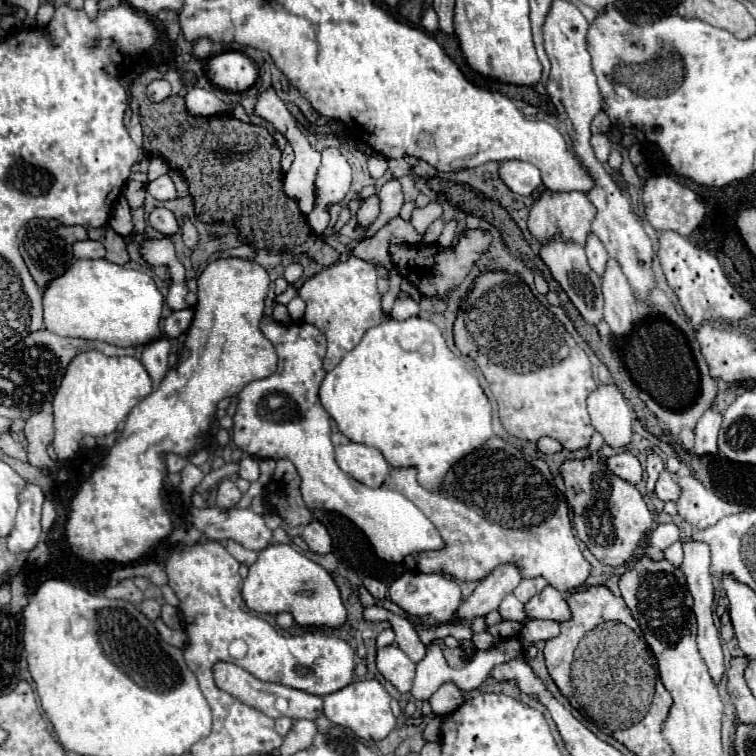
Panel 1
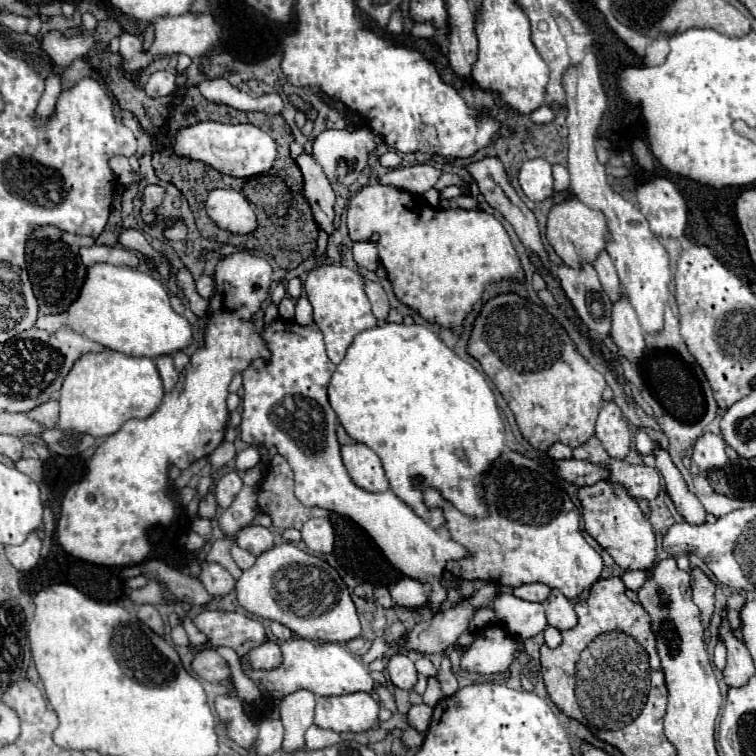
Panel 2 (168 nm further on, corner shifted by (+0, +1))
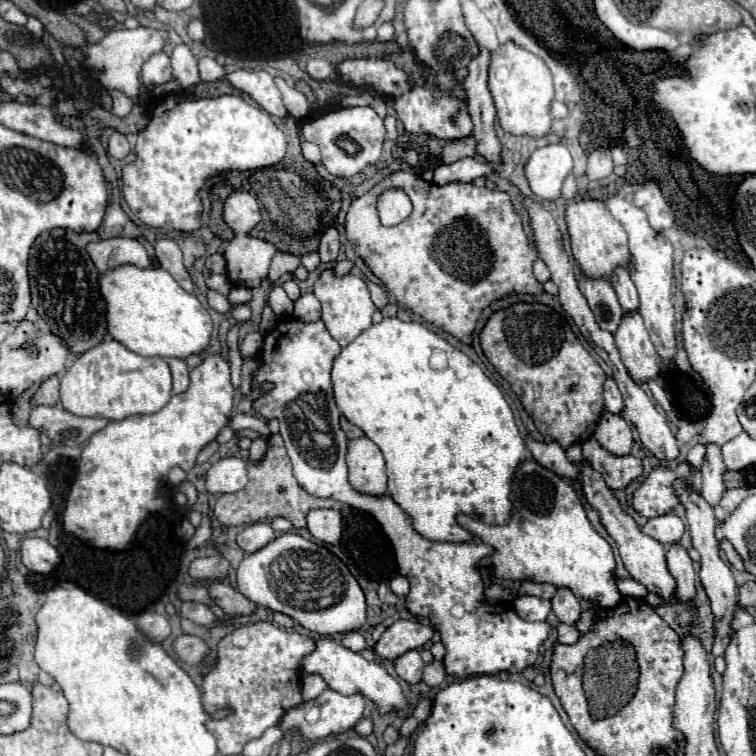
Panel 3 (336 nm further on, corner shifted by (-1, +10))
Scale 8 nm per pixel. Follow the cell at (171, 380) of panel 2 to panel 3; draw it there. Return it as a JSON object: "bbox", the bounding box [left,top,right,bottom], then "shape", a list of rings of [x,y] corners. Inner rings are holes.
{"bbox":[167,358,189,394],"shape":[[[169,358],[167,362],[171,366],[171,376],[173,376],[173,394],[181,394],[189,386],[187,364],[181,358]]]}

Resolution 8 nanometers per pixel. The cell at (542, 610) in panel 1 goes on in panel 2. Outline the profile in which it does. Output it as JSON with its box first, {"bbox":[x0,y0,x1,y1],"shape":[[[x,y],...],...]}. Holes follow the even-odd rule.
{"bbox":[544,589,576,631],"shape":[[[552,589],[550,597],[544,601],[544,609],[546,609],[548,625],[556,629],[564,631],[576,625],[576,611],[574,611],[572,601],[568,601],[558,589]]]}

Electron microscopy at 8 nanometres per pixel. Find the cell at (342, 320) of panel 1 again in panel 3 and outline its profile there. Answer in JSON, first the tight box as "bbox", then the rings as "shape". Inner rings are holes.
{"bbox":[315,268,375,348],"shape":[[[325,268],[321,272],[321,276],[315,282],[315,296],[319,298],[321,306],[323,306],[323,314],[321,320],[325,322],[327,332],[339,342],[341,348],[345,348],[349,342],[353,342],[365,328],[371,326],[371,316],[375,312],[375,306],[369,298],[369,290],[367,284],[353,274],[345,274],[345,276],[337,276],[333,268]]]}

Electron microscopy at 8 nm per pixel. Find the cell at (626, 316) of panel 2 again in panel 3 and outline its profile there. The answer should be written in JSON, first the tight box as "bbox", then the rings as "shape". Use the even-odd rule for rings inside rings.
{"bbox":[615,312,659,382],"shape":[[[625,312],[615,332],[615,342],[621,360],[635,382],[647,382],[659,376],[659,356],[639,312]]]}

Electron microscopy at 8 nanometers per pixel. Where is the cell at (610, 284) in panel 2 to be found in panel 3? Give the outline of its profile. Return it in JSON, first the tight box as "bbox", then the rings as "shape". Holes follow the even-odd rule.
{"bbox":[609,268,639,310],"shape":[[[615,268],[615,272],[611,274],[609,278],[617,298],[619,298],[619,304],[623,306],[623,310],[637,310],[639,306],[639,298],[637,298],[637,290],[629,278],[629,272],[625,268]]]}

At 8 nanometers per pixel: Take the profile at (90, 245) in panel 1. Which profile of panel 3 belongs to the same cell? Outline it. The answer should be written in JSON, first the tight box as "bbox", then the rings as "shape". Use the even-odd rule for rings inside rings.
{"bbox":[87,238,151,272],"shape":[[[135,238],[99,240],[99,242],[91,242],[87,250],[99,272],[107,272],[119,264],[135,264],[141,268],[151,266],[151,258],[145,246]]]}

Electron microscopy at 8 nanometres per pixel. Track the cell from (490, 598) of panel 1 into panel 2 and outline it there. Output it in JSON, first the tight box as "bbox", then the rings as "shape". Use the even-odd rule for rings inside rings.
{"bbox":[402,583,500,655],"shape":[[[488,583],[482,589],[478,589],[470,599],[464,599],[462,605],[458,605],[454,609],[446,609],[446,611],[434,615],[432,619],[418,623],[408,633],[402,647],[408,651],[422,653],[422,655],[444,653],[468,629],[468,621],[472,619],[472,615],[486,603],[494,601],[498,589],[500,589],[500,585]]]}

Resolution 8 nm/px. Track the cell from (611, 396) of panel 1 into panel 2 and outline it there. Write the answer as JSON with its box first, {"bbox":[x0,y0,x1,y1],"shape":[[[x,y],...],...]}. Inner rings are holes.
{"bbox":[596,401,630,459],"shape":[[[604,401],[596,421],[596,437],[610,457],[626,459],[630,451],[630,431],[626,427],[622,411],[614,401]]]}

